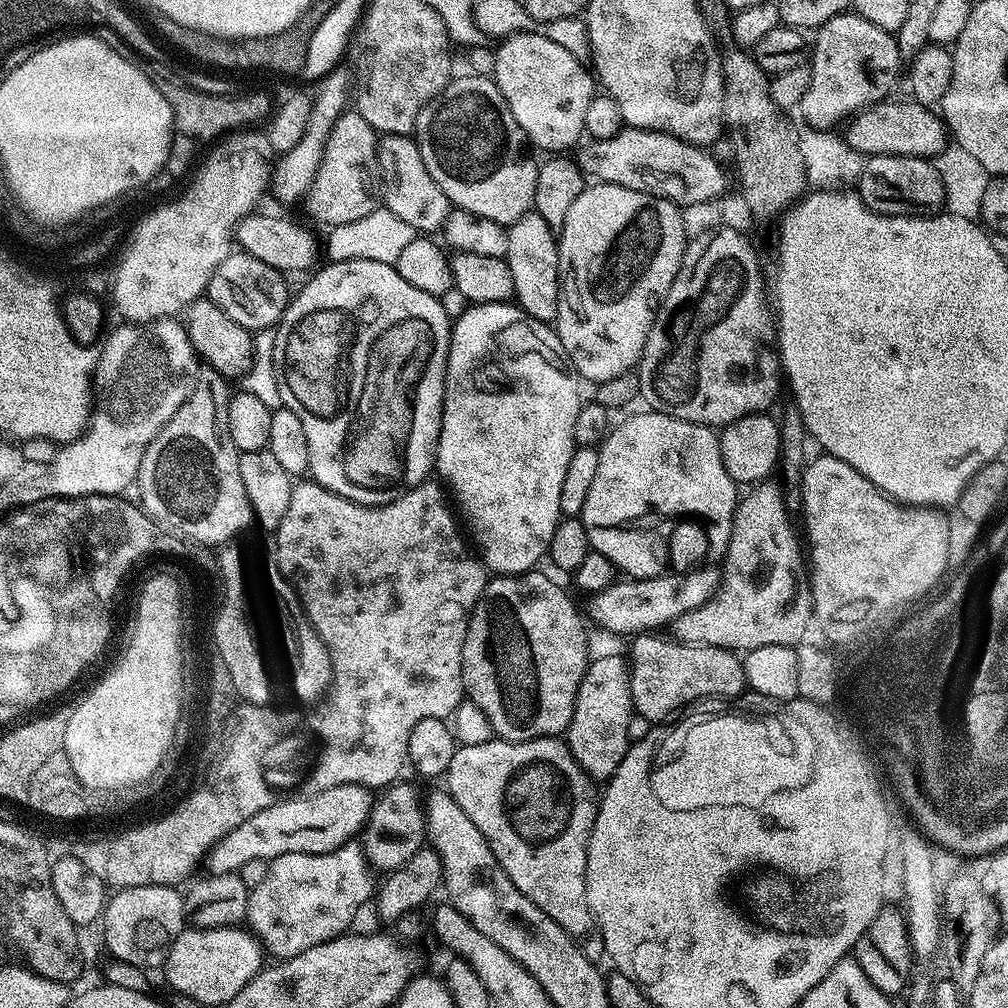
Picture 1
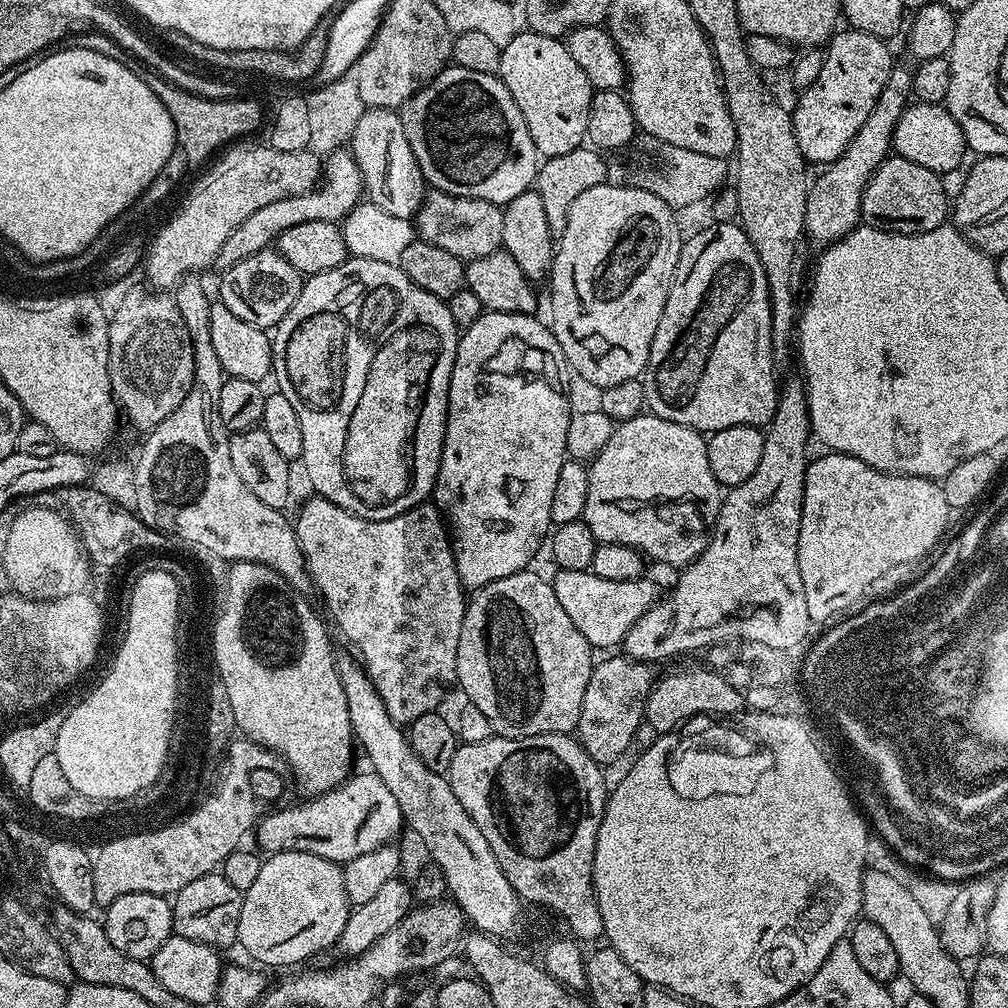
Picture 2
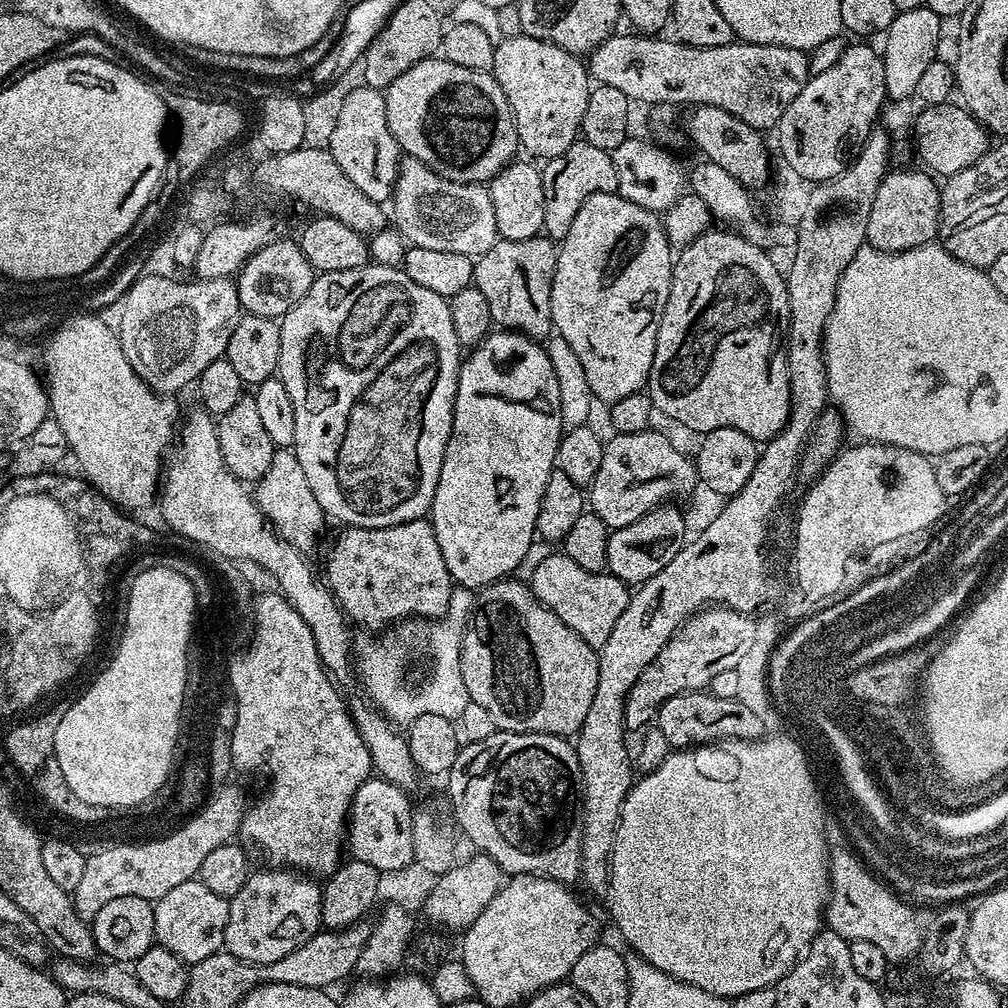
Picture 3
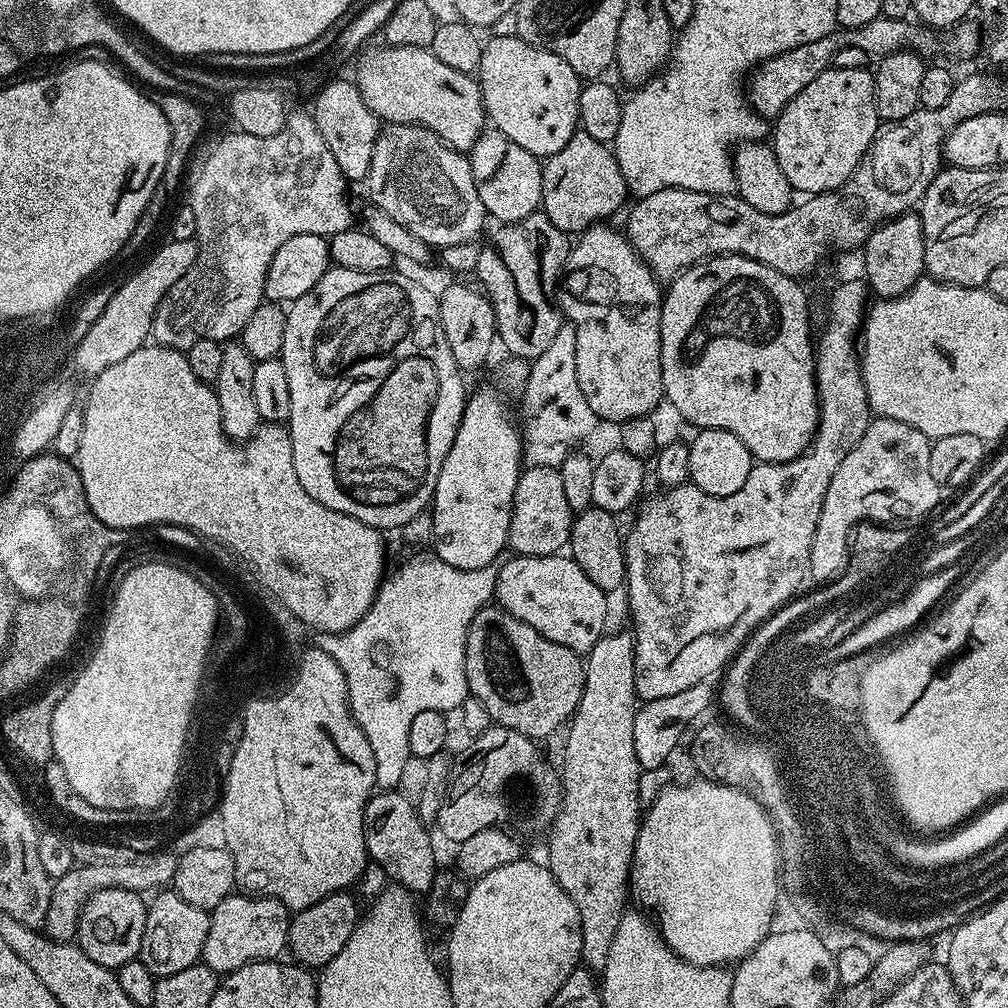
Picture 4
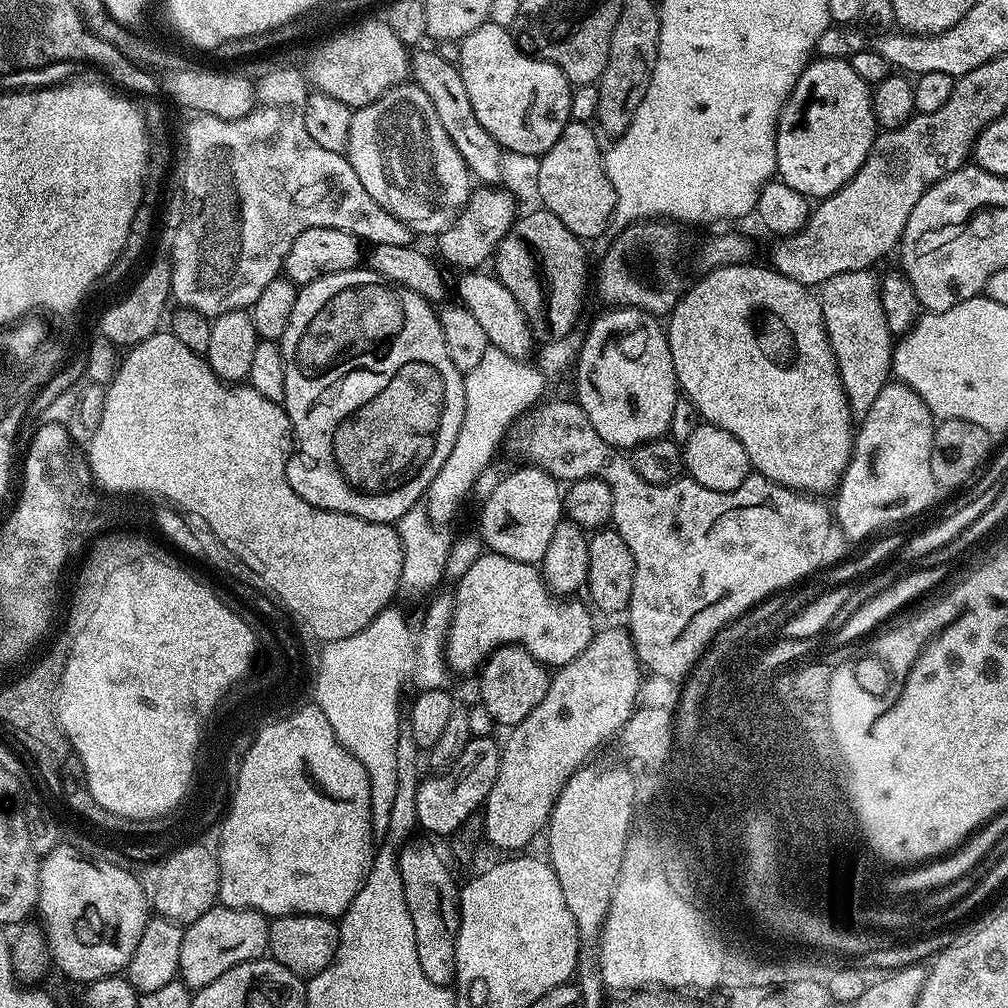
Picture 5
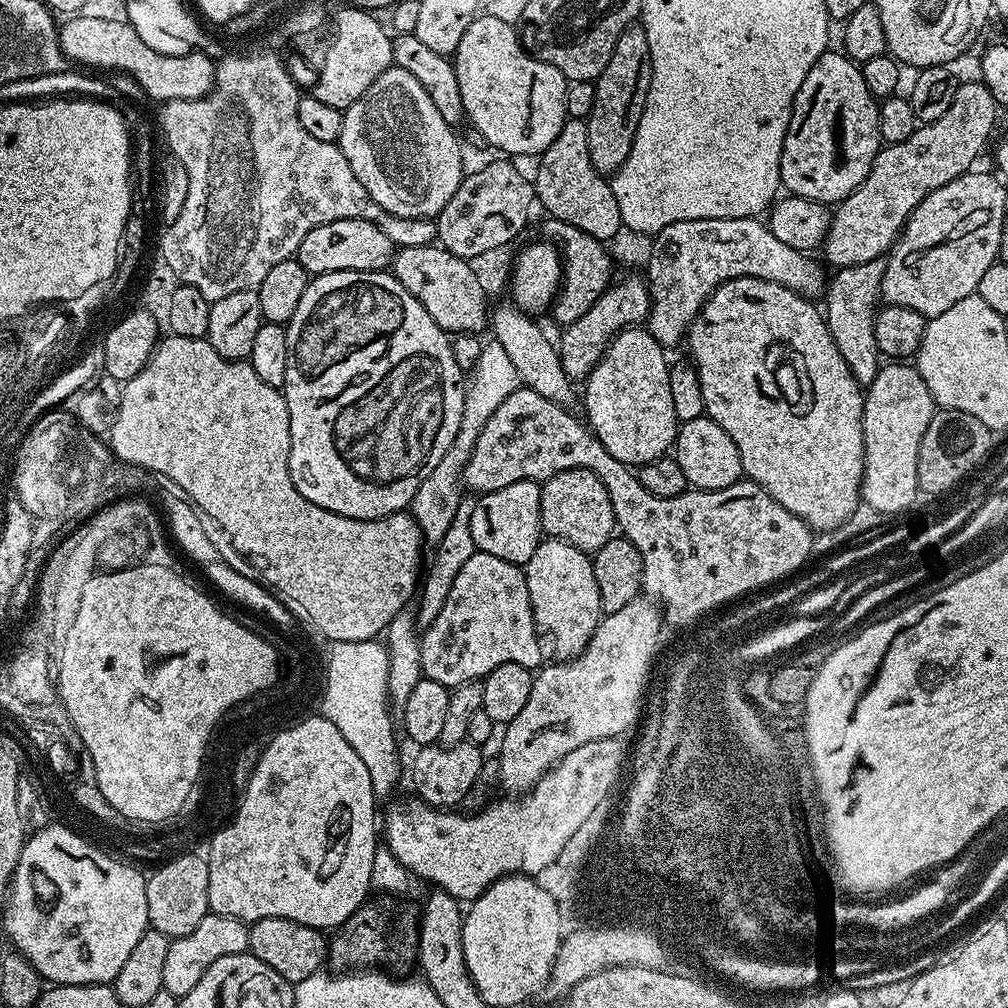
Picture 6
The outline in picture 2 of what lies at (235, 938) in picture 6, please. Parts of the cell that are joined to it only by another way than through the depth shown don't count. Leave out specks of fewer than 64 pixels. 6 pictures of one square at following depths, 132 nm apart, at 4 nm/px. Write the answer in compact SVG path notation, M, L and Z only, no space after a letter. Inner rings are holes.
M274 852L267 859L261 863L254 886L242 893L244 901L236 935L239 947L244 947L257 960L253 961L265 969L300 964L318 955L323 948L331 949L346 926L350 911L343 867L309 852Z

